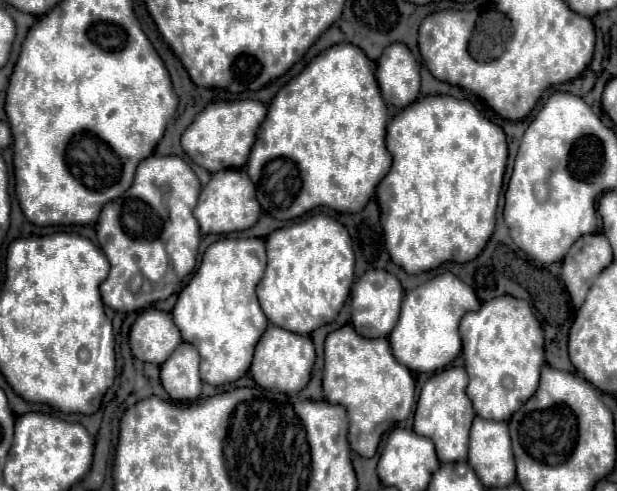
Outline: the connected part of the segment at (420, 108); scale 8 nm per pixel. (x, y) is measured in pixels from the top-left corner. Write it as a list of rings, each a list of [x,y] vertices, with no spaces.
[[[422,96],[391,119],[386,146],[394,162],[386,178],[378,184],[376,194],[382,212],[380,224],[392,262],[408,274],[420,274],[444,262],[474,260],[484,250],[496,224],[496,208],[508,158],[502,128],[484,118],[468,100],[454,102],[450,96]]]

